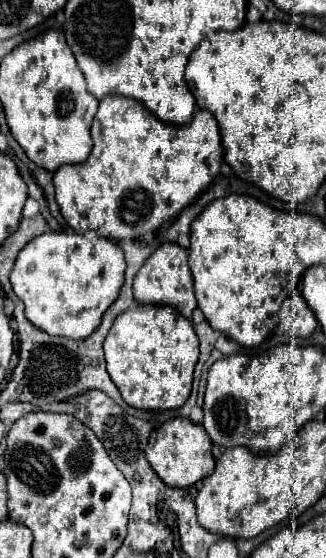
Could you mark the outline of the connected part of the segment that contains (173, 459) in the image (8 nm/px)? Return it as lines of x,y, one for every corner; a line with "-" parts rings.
176,417
166,421
150,435
150,441
146,445
146,459
168,487
192,487
214,471
214,457
210,451
212,439
208,433
190,419

